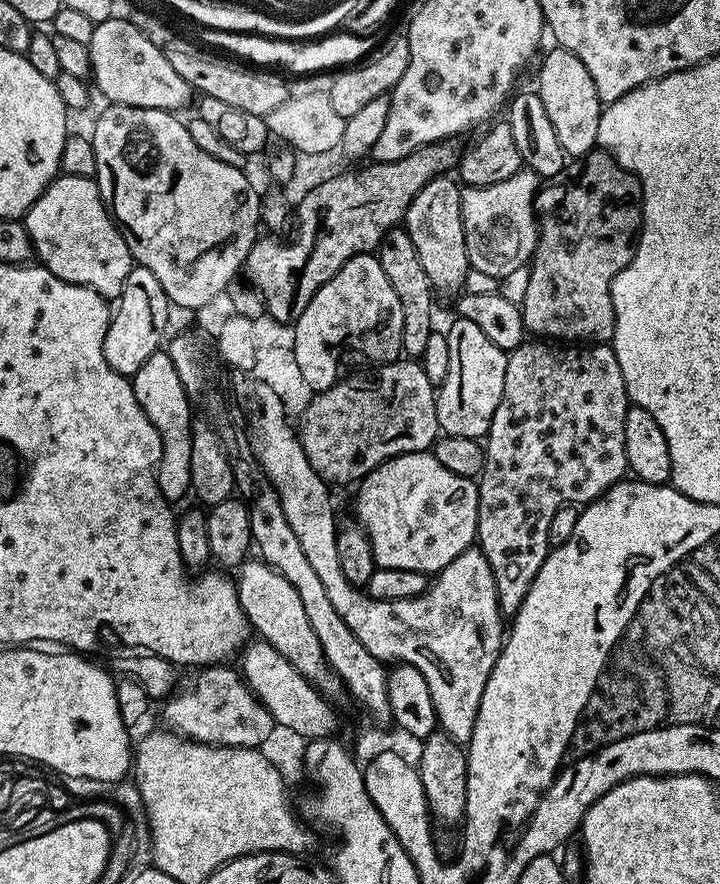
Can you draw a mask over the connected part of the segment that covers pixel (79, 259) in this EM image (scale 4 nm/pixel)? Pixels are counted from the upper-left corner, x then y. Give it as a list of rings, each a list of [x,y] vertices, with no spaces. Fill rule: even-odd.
[[[63,174],[57,176],[56,179],[53,180],[51,186],[36,199],[34,206],[30,206],[28,213],[22,217],[22,223],[26,231],[30,234],[35,255],[38,257],[38,260],[40,256],[39,263],[43,265],[43,267],[50,269],[58,278],[62,278],[66,282],[70,282],[71,284],[81,284],[87,288],[92,288],[95,292],[102,294],[106,298],[119,297],[120,291],[126,286],[126,278],[134,266],[134,261],[130,254],[130,250],[126,246],[126,242],[122,238],[119,228],[116,227],[115,220],[112,219],[108,211],[107,204],[105,204],[102,197],[100,197],[100,191],[98,190],[95,179],[82,178],[81,176],[65,176]]]

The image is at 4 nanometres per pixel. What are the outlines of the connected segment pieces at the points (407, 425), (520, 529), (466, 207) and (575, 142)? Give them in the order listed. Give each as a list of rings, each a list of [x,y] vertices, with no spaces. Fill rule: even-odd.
[[[397,358],[372,367],[376,368],[356,372],[353,376],[345,375],[324,392],[315,393],[309,408],[302,415],[304,429],[301,427],[298,435],[306,458],[317,474],[333,485],[348,484],[351,480],[359,482],[378,465],[396,456],[429,451],[438,439],[440,423],[436,417],[437,389],[430,382],[430,378],[426,378],[419,363],[412,358]]]
[[[528,338],[523,344],[518,345],[513,352],[507,353],[508,361],[506,362],[506,378],[504,379],[504,389],[502,390],[502,398],[498,402],[498,410],[494,410],[494,418],[490,422],[490,430],[486,437],[486,443],[483,445],[484,450],[484,468],[480,471],[478,477],[478,487],[480,490],[480,497],[478,498],[478,526],[476,527],[476,540],[478,546],[482,550],[482,554],[486,554],[486,562],[490,562],[490,574],[494,574],[494,590],[498,590],[498,606],[500,607],[500,615],[504,618],[511,618],[516,615],[516,612],[522,606],[522,602],[526,598],[526,594],[530,590],[530,586],[534,582],[534,578],[538,576],[538,570],[542,570],[542,562],[546,562],[550,551],[548,543],[548,535],[550,534],[550,518],[554,518],[554,514],[558,514],[558,510],[565,506],[583,506],[591,504],[592,501],[597,500],[608,488],[612,488],[619,484],[621,480],[625,479],[628,472],[628,463],[626,462],[626,414],[630,407],[628,399],[628,390],[624,386],[624,379],[622,378],[622,370],[618,366],[618,358],[616,352],[612,347],[604,342],[592,342],[587,346],[573,346],[568,342],[549,342],[544,338]]]
[[[526,167],[490,186],[461,187],[466,250],[469,265],[475,271],[477,268],[484,276],[512,276],[533,259],[538,239],[536,197],[541,187],[541,177],[533,168]]]
[[[554,46],[545,56],[538,74],[536,90],[545,103],[546,114],[557,131],[558,140],[567,157],[579,158],[597,147],[598,136],[602,134],[603,111],[593,79],[578,56],[565,48]]]

